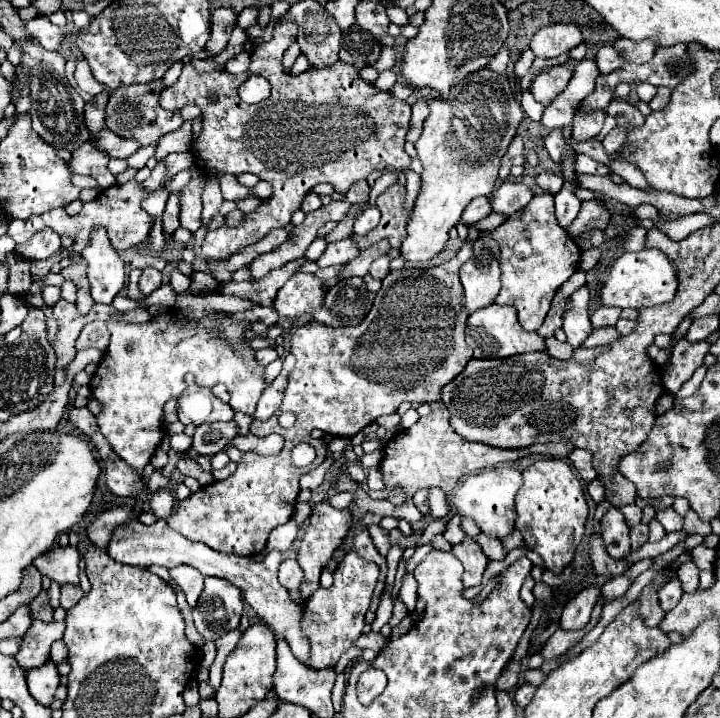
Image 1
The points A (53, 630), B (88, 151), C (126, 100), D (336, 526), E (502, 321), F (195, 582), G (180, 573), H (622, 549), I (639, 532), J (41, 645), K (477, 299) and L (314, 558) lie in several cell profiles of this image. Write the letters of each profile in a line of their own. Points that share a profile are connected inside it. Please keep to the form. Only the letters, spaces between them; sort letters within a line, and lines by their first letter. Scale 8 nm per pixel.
A J
B
C
D L
E
F G
H
I
K

